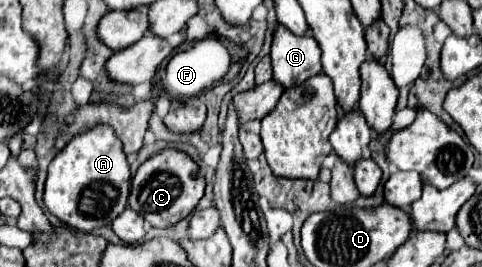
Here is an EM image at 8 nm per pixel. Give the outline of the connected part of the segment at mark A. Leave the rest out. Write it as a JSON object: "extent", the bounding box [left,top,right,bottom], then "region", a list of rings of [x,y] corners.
{"extent":[44,126,130,232],"region":[[[96,126],[88,134],[80,134],[68,142],[64,150],[48,166],[48,178],[44,188],[44,204],[50,214],[54,214],[64,224],[92,232],[100,226],[110,226],[112,220],[124,210],[128,200],[130,168],[126,154],[122,152],[120,140],[106,130],[106,126]]]}

